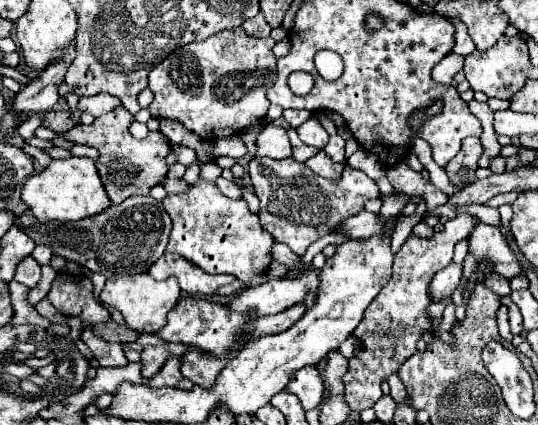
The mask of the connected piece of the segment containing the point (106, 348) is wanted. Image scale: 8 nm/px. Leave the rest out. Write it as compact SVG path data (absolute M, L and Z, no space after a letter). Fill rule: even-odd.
M85 329L83 335L81 335L81 339L91 349L93 357L97 359L97 363L101 367L123 367L123 365L129 363L127 357L125 357L125 353L123 353L121 343L109 343L109 341L97 339L91 329Z

